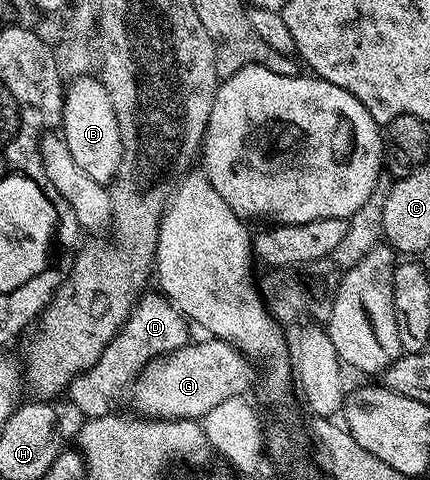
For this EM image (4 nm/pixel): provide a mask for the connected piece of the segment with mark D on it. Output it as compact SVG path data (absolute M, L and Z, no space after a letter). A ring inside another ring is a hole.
M161 293L143 294L126 323L112 337L112 341L100 353L96 365L92 365L85 373L78 375L68 388L68 396L74 402L76 410L86 419L95 419L101 415L111 414L118 403L118 398L125 396L133 387L135 379L146 368L146 364L159 355L167 355L191 342L191 324L171 300Z

